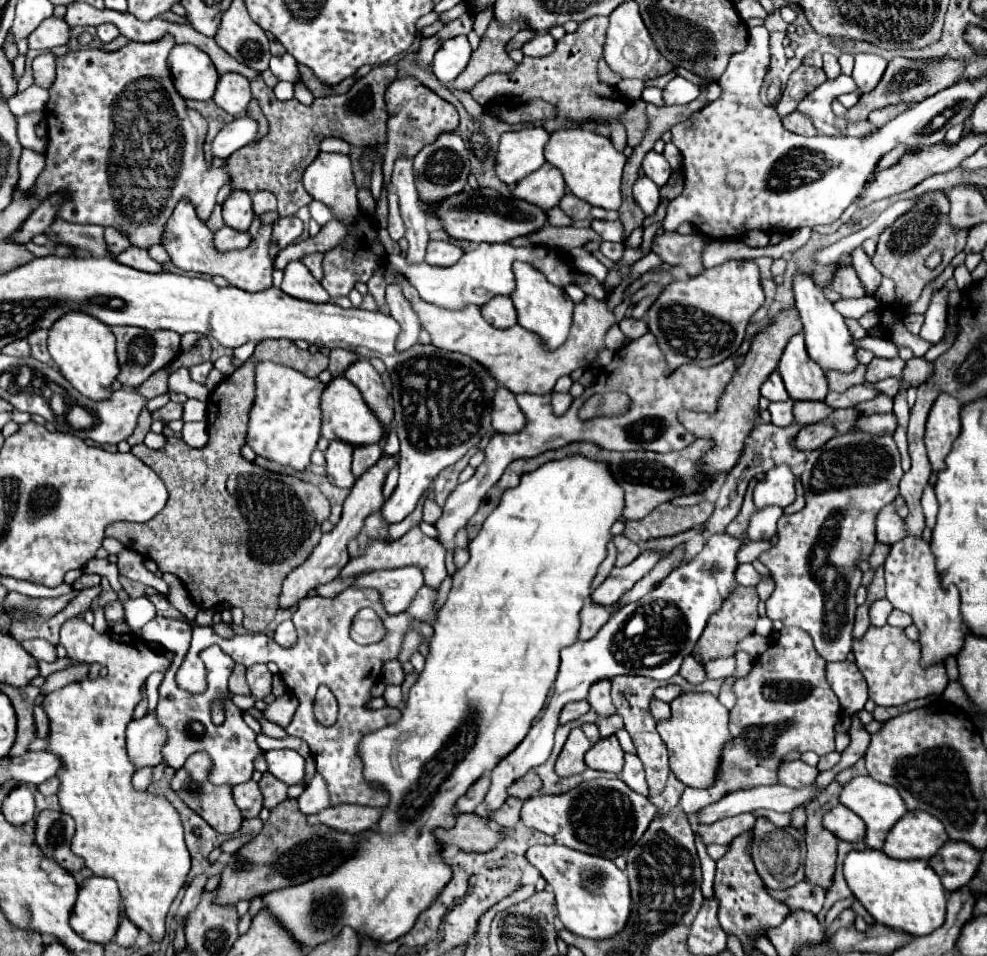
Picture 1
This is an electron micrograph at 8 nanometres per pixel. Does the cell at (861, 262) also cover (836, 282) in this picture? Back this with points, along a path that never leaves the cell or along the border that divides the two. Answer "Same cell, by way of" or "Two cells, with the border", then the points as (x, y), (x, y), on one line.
Two cells, with the border (851, 262), (866, 289), (866, 294)

